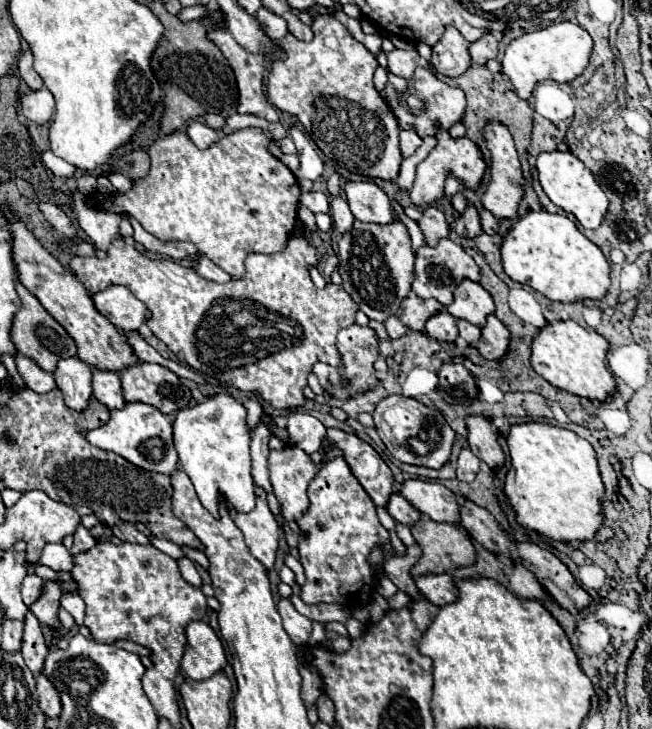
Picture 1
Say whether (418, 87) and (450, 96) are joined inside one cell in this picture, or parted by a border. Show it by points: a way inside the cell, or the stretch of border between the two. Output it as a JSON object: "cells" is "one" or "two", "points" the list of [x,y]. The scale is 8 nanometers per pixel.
{"cells":"one","points":[[431,87]]}

